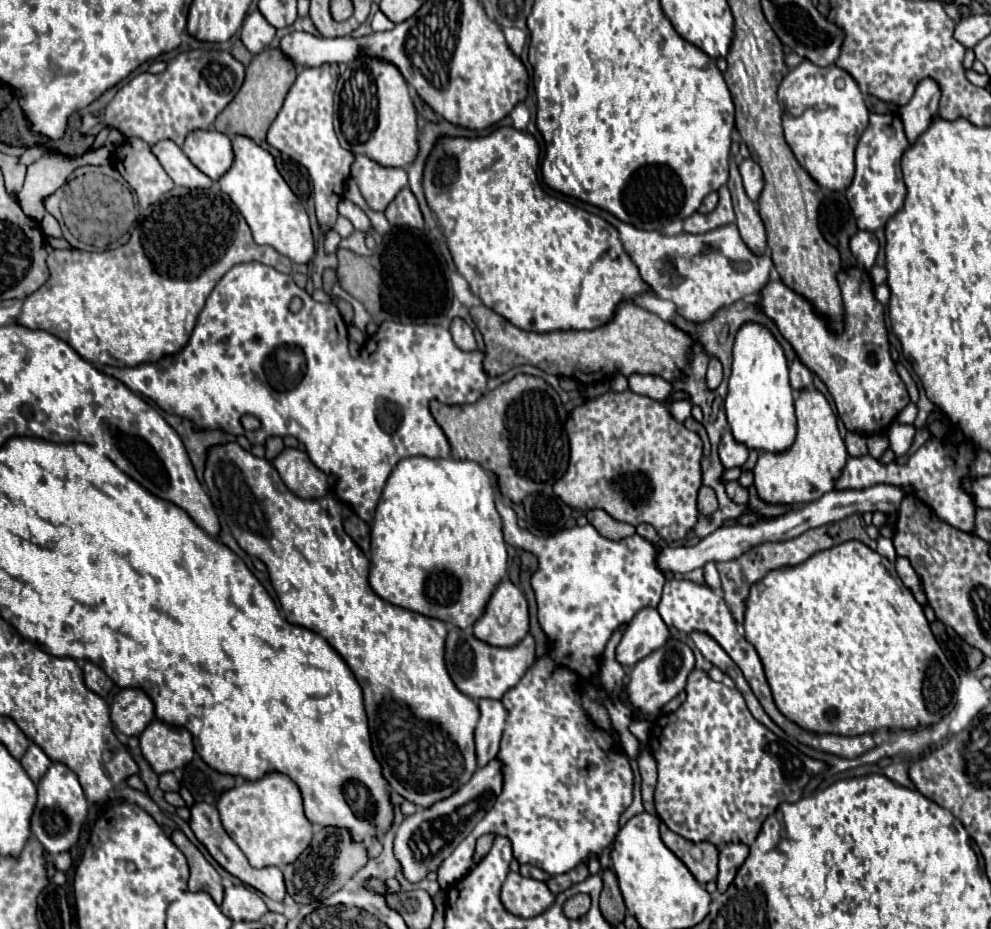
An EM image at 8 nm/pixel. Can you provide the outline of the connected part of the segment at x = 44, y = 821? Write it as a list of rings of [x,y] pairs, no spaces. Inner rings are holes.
[[[53,763],[49,771],[43,775],[43,779],[39,781],[37,789],[39,789],[39,799],[35,805],[33,819],[31,819],[33,835],[43,843],[43,847],[51,855],[69,851],[69,847],[77,843],[81,825],[87,819],[87,799],[83,795],[77,775],[67,765]]]

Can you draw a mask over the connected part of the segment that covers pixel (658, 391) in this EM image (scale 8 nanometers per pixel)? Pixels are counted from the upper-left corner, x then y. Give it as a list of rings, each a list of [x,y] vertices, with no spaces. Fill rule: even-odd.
[[[631,375],[629,377],[629,389],[639,393],[639,395],[647,395],[651,399],[665,399],[673,387],[669,381],[665,381],[663,377],[657,375]]]

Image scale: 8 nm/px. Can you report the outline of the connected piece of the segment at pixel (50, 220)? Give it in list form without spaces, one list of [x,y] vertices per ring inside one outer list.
[[[45,213],[43,221],[41,221],[41,229],[43,229],[43,233],[47,233],[51,237],[61,237],[61,227],[59,227],[57,219],[53,215],[49,215],[49,213]]]

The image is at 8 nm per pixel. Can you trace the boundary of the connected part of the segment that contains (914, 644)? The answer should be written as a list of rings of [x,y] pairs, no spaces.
[[[845,541],[835,545],[827,551],[819,551],[811,555],[807,561],[799,565],[787,565],[769,571],[761,581],[751,585],[749,597],[745,599],[745,639],[757,649],[759,659],[765,669],[767,683],[773,691],[773,699],[777,709],[797,723],[799,727],[813,731],[813,733],[837,733],[837,735],[861,735],[861,733],[875,733],[881,727],[891,729],[913,729],[919,725],[931,725],[943,717],[943,711],[953,711],[955,707],[955,693],[959,687],[959,675],[949,665],[943,649],[939,647],[937,639],[931,633],[931,627],[923,615],[921,605],[915,601],[909,589],[905,589],[903,581],[899,579],[895,565],[887,561],[877,551],[869,549],[861,541]]]

